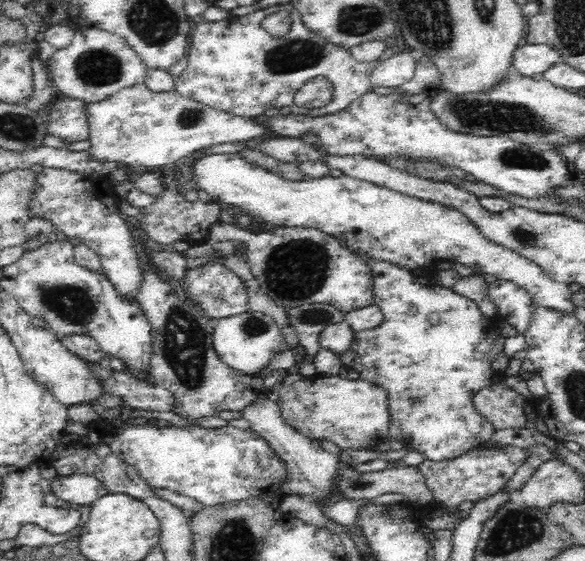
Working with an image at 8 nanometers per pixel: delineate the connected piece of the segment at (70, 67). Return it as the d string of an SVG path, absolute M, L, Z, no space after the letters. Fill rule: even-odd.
M87 25L80 26L72 42L57 50L44 64L57 96L83 99L88 104L103 101L120 89L144 84L148 68L122 37Z

